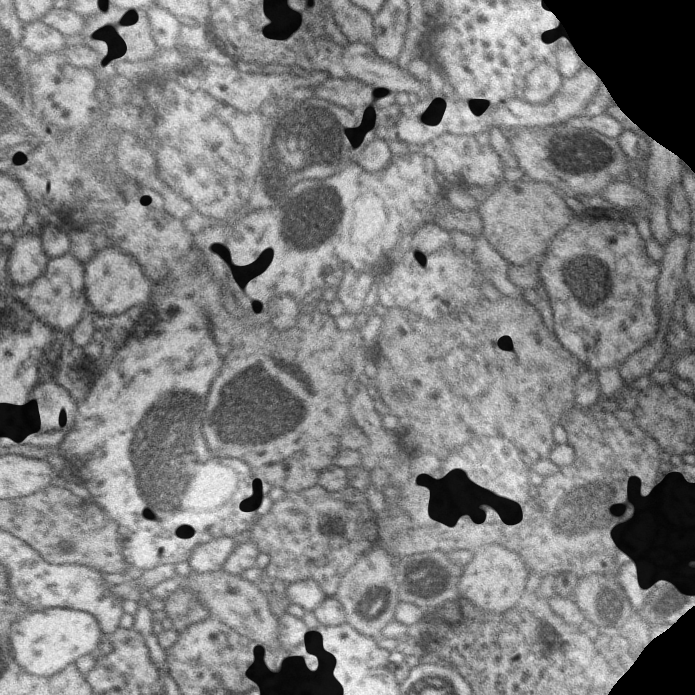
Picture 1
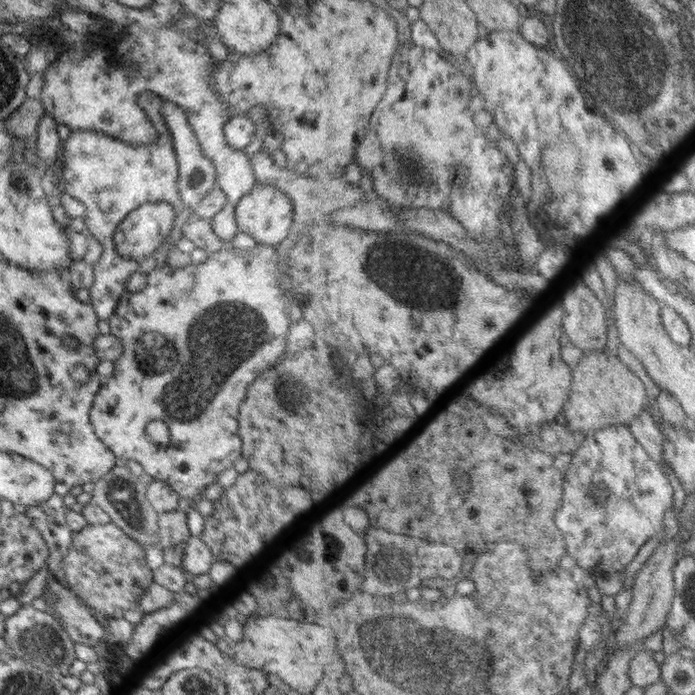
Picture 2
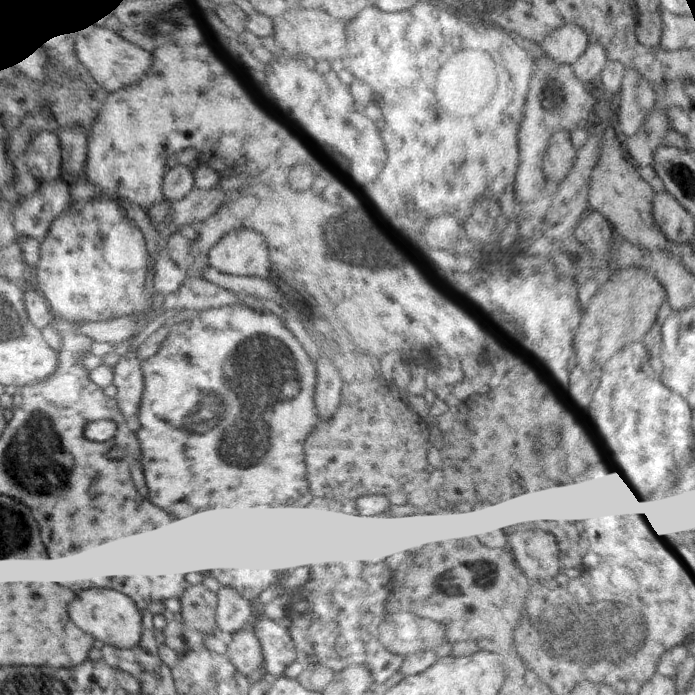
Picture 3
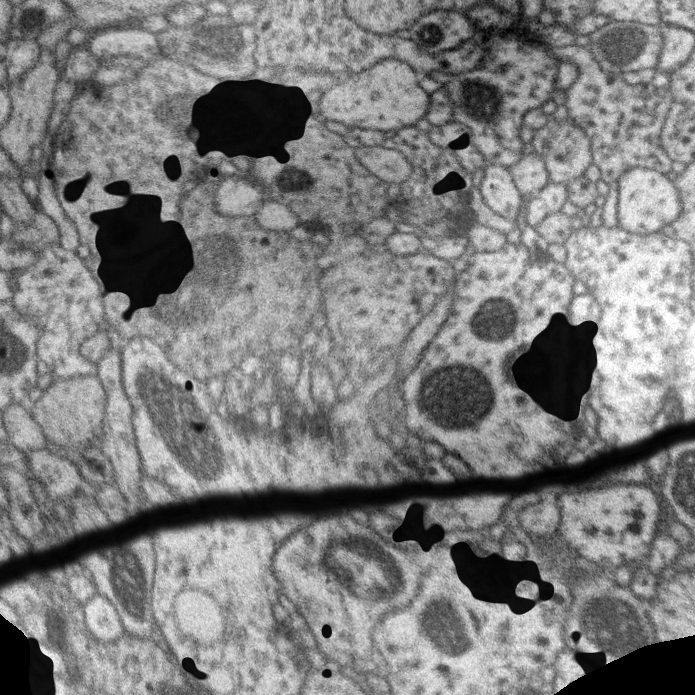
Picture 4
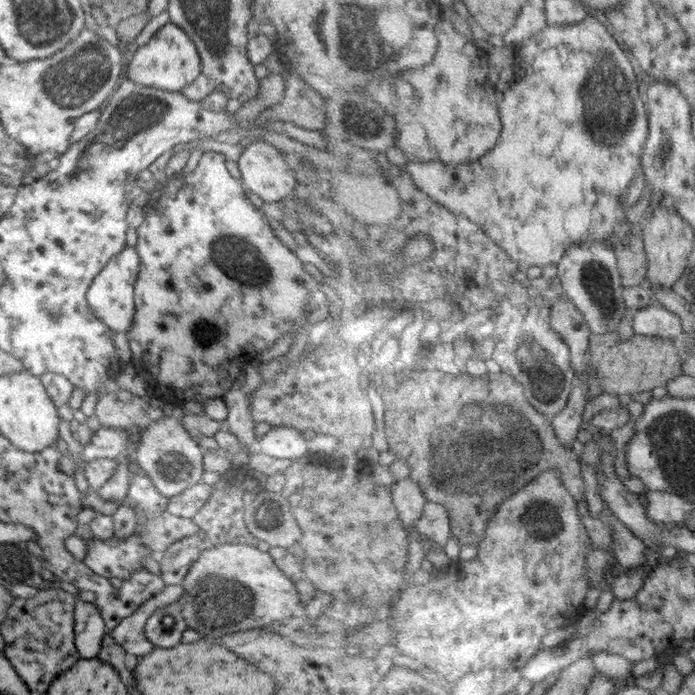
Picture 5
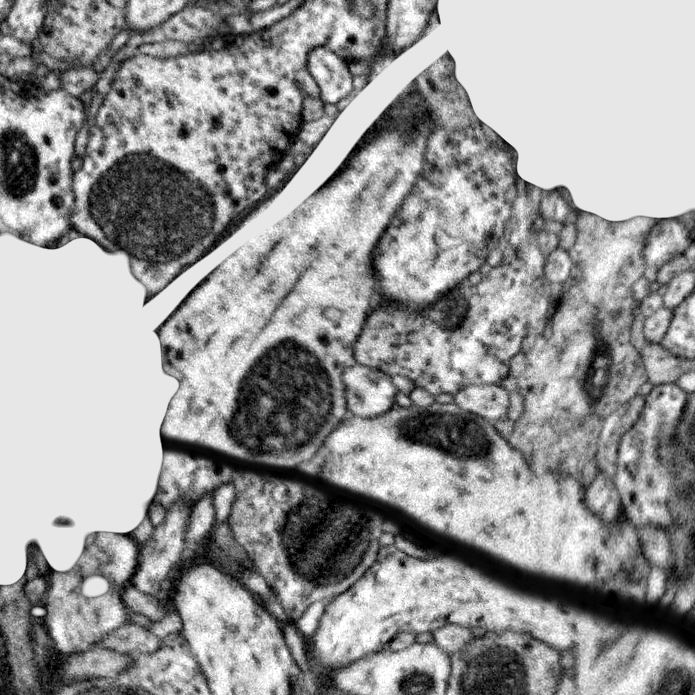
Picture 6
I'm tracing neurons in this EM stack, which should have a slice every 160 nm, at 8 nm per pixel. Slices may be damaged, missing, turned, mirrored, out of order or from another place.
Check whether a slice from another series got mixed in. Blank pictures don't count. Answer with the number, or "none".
6

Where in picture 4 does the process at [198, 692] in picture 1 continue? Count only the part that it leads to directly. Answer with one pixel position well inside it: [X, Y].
[565, 148]

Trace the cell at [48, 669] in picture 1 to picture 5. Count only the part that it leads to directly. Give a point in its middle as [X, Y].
[19, 405]

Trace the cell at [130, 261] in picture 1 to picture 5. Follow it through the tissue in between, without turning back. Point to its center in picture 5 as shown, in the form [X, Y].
[262, 169]

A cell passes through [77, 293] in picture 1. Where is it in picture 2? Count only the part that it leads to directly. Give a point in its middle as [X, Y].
[196, 178]

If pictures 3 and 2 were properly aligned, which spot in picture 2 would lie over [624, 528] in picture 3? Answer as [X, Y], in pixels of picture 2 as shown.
[512, 567]

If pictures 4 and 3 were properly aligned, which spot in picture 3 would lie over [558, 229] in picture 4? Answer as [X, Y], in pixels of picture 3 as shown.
[200, 601]

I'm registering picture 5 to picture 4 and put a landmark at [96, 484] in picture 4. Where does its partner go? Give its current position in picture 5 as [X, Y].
[644, 312]

